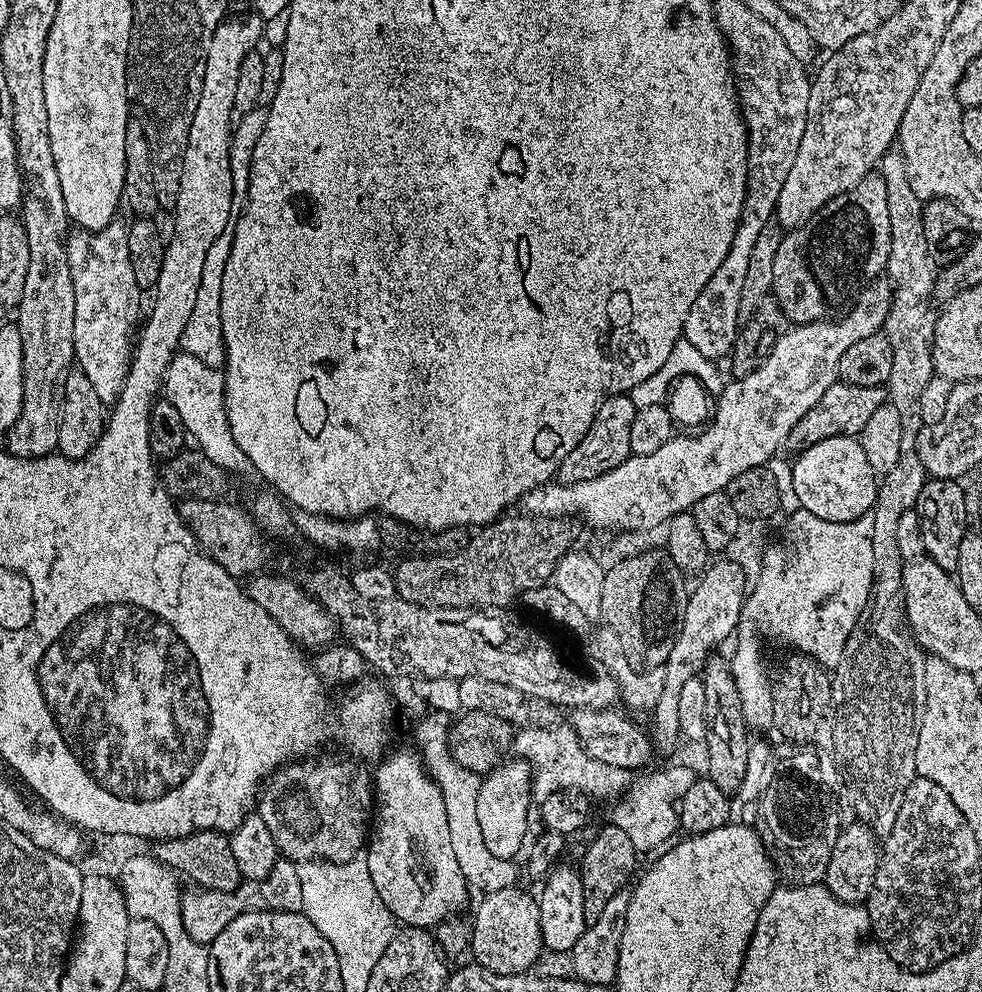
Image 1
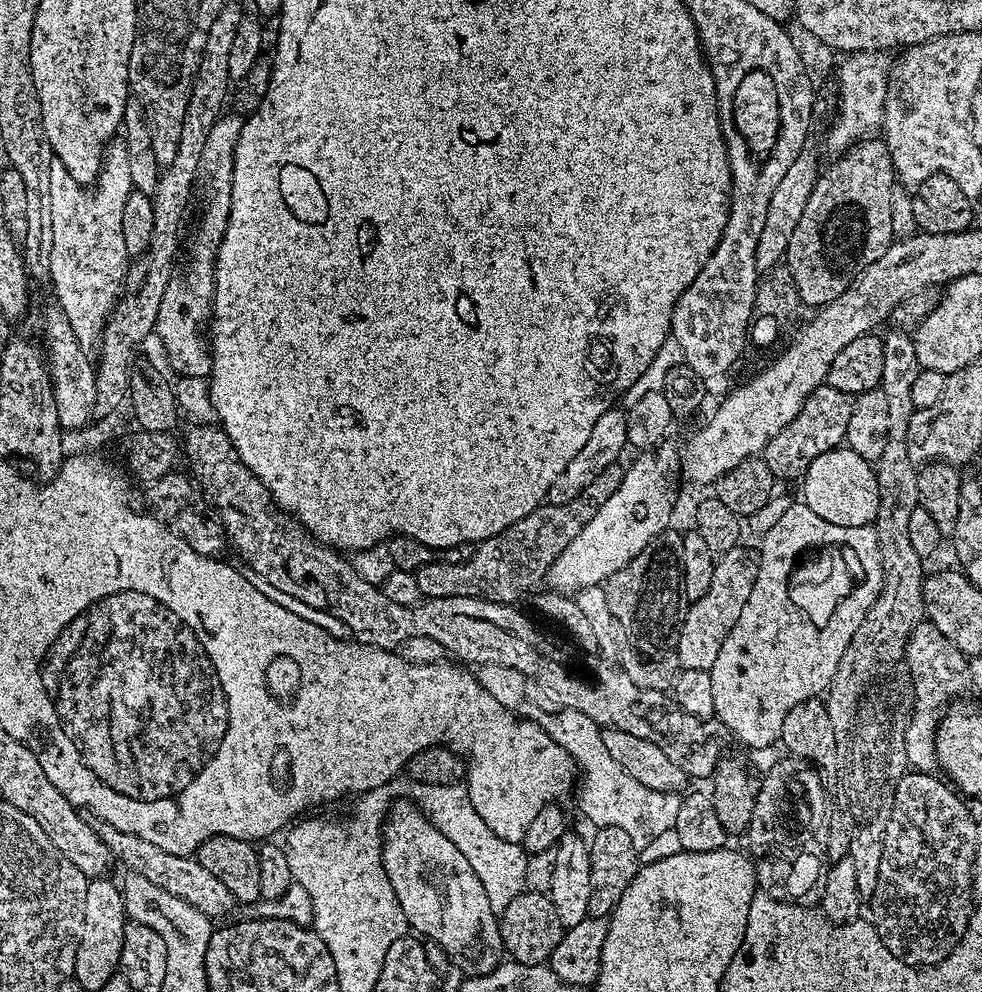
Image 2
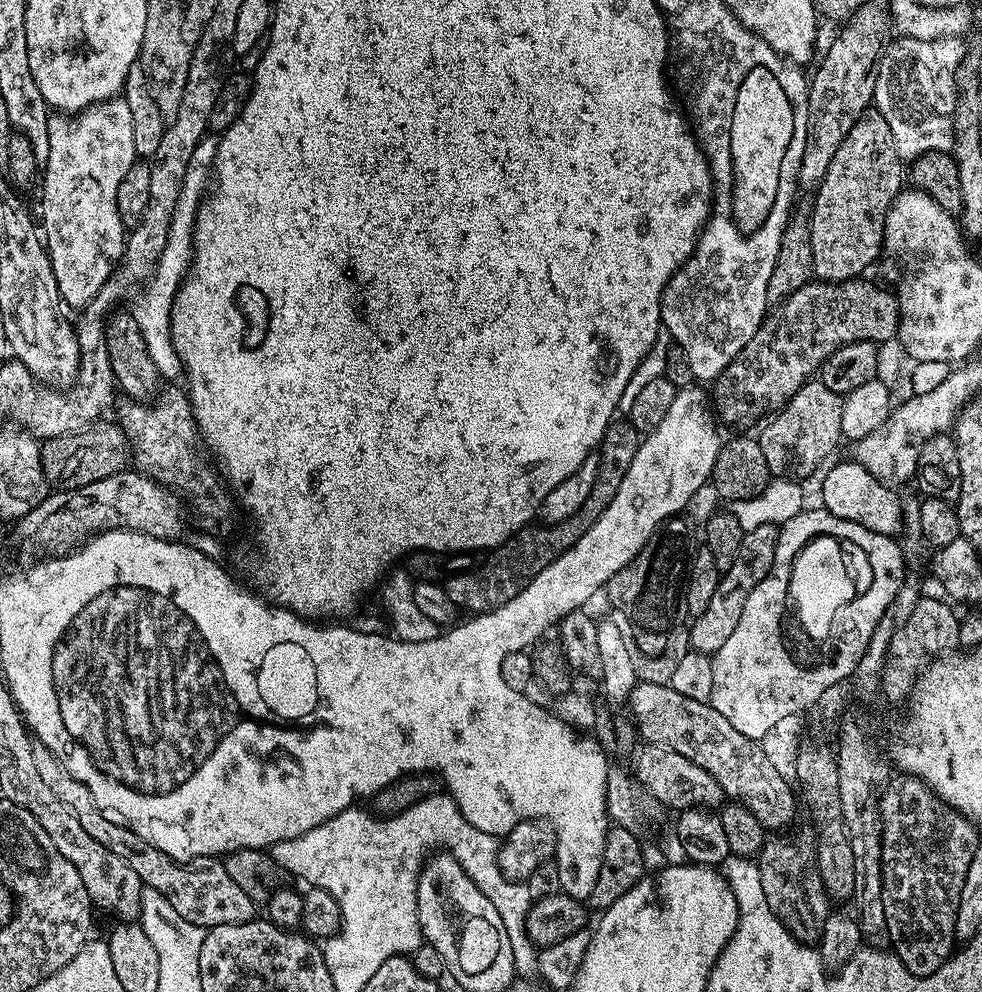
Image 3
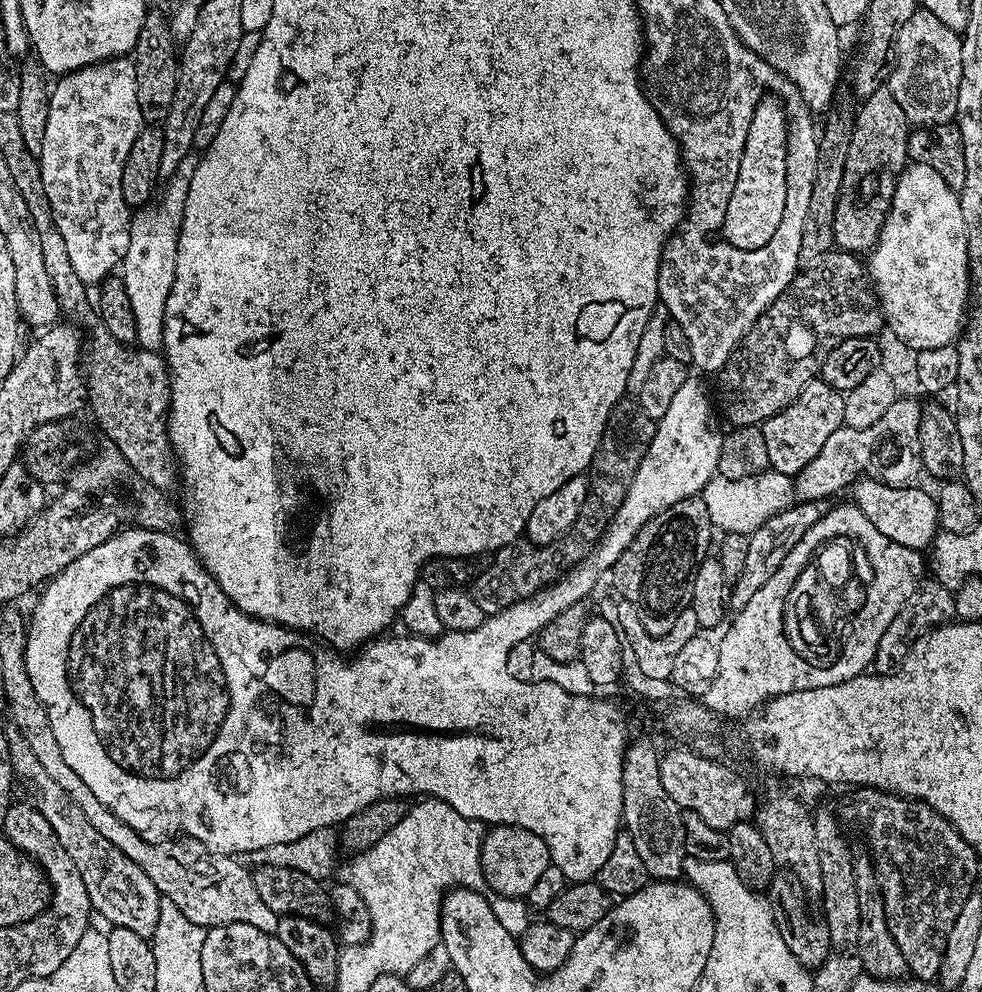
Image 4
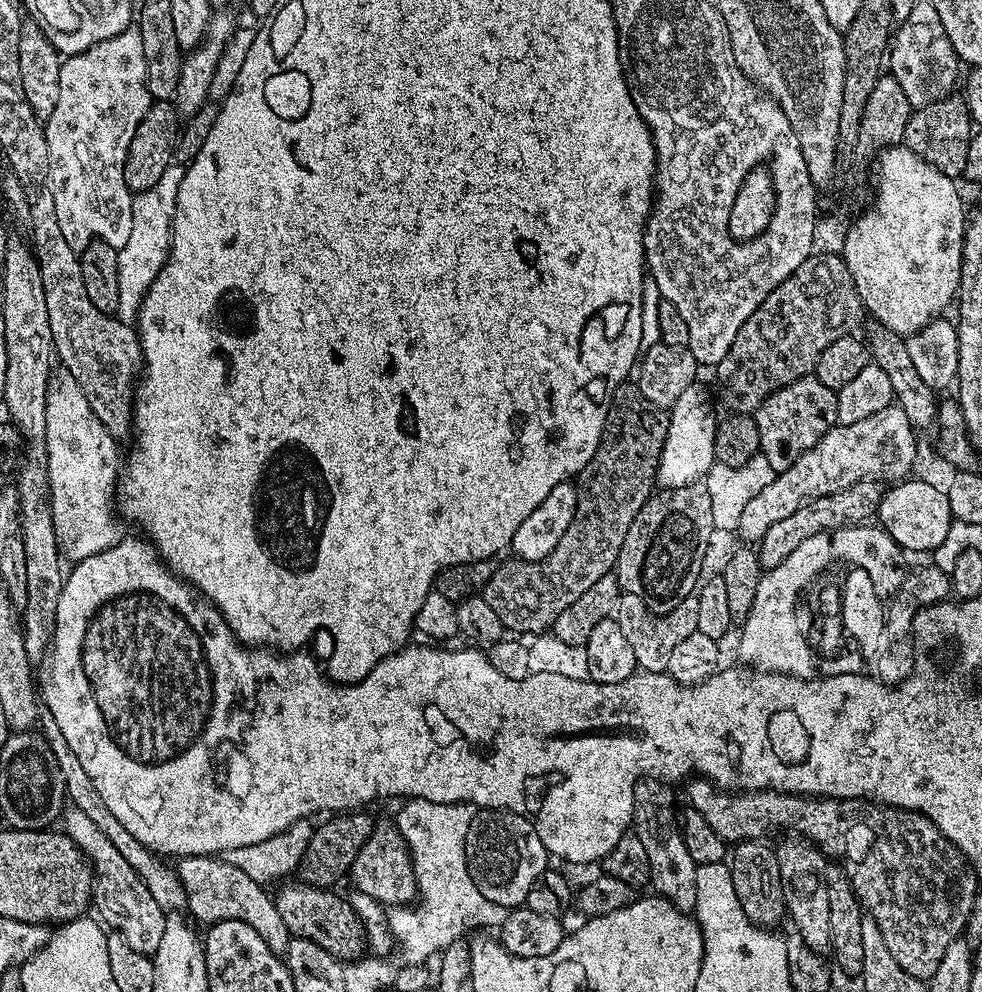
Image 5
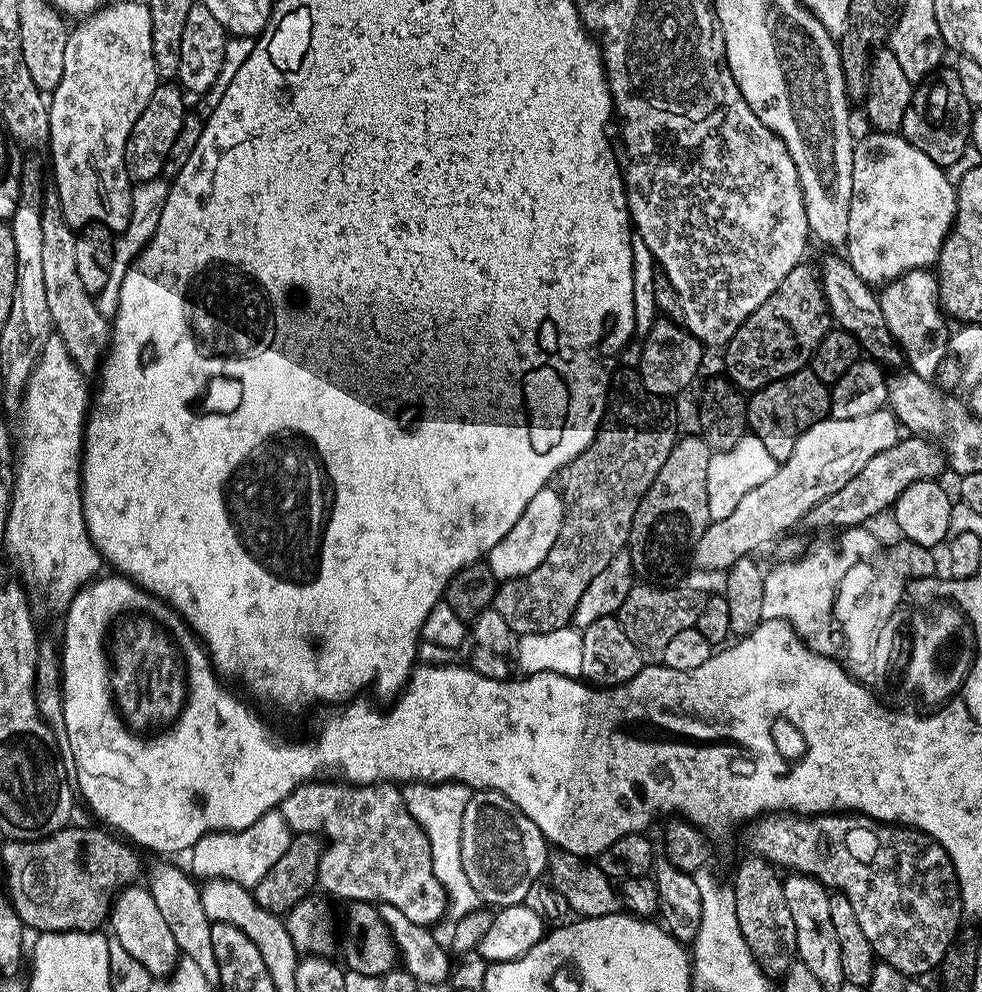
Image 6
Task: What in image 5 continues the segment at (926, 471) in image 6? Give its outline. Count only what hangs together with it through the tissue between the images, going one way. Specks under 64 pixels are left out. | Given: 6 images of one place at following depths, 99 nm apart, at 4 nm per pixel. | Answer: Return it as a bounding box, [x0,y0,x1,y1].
[758,480,881,570]

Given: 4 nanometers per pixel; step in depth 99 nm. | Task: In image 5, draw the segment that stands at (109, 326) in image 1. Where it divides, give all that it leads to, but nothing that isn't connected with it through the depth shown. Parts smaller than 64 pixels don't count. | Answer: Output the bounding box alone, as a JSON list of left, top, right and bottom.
[44,27,154,254]

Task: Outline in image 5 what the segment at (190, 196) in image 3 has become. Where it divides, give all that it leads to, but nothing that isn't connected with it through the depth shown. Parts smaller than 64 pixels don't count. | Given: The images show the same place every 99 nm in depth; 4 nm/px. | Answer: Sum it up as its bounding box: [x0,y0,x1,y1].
[115,163,185,325]

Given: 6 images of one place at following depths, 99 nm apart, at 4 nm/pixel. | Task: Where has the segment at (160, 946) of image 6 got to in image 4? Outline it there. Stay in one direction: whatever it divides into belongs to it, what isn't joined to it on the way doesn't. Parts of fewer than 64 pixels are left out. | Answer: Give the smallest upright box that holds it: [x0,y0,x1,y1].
[8,734,162,938]

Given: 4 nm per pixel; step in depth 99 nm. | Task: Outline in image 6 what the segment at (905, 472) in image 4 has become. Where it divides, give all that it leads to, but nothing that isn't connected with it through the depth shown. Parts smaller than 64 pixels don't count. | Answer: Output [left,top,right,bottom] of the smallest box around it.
[694,406,901,572]

